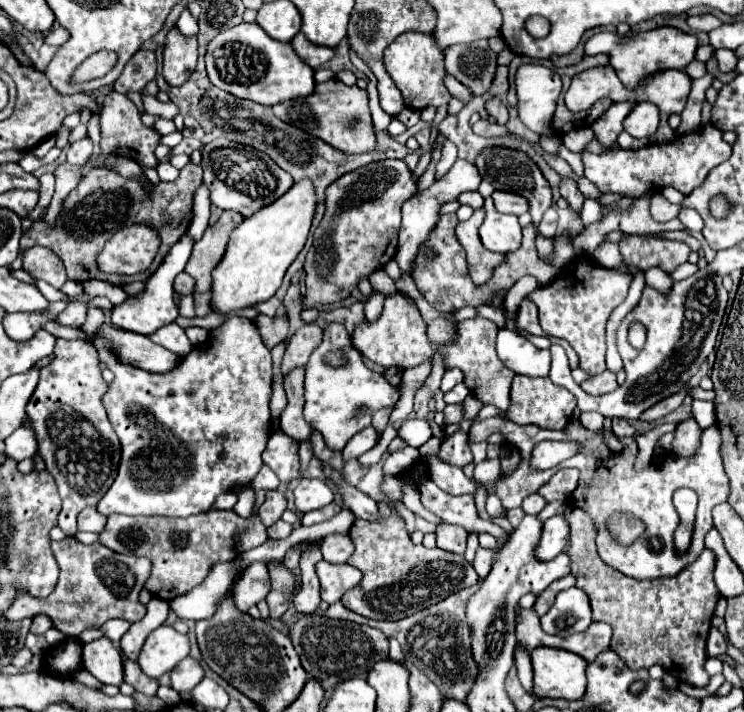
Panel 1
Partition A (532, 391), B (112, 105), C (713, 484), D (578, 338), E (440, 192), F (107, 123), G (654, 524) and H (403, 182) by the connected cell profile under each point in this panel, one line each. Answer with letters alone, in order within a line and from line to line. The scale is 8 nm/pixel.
A
B F
C G
D
E
H

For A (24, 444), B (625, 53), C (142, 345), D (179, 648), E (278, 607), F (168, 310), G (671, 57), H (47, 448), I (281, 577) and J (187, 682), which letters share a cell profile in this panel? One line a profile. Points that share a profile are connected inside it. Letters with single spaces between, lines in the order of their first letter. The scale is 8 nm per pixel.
A
B G
C
D
E I
F
H
J

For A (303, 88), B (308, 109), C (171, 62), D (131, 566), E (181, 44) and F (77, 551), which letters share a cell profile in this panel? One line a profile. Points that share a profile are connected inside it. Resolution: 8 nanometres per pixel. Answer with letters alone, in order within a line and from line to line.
A
B
C E
D F

